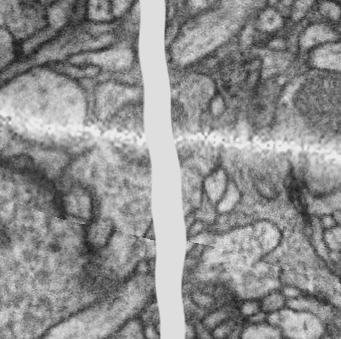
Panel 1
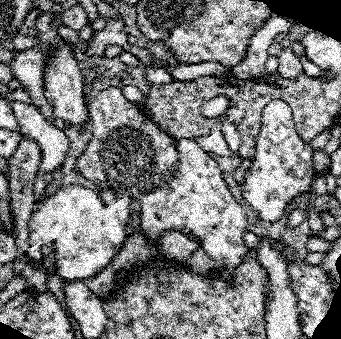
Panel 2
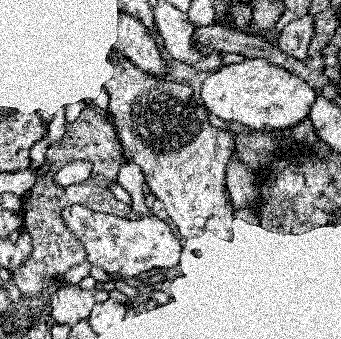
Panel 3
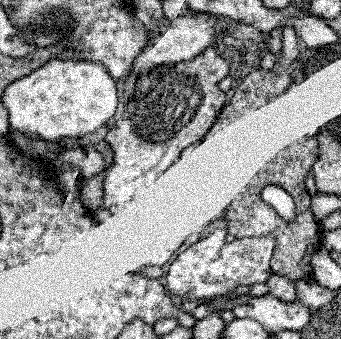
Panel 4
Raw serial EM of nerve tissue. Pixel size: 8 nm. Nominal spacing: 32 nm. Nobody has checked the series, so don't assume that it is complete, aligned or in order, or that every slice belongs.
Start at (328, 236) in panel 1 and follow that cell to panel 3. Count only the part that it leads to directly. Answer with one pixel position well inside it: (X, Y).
(2, 222)

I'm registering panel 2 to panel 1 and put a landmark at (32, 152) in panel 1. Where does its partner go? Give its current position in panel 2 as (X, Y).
(117, 265)

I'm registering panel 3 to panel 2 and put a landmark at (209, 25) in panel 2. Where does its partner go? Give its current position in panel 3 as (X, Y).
(1, 132)

